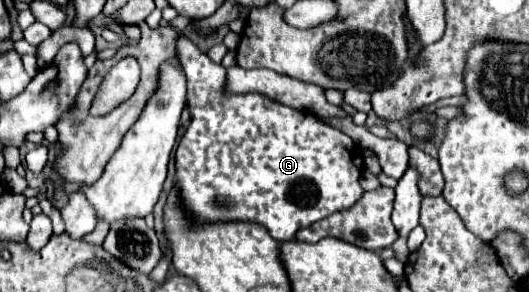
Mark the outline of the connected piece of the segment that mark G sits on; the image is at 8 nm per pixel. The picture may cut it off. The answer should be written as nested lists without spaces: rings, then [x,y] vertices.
[[[180,35],[178,55],[188,79],[188,107],[192,121],[176,149],[176,185],[182,203],[198,221],[254,221],[268,229],[276,241],[294,239],[302,227],[336,211],[354,207],[364,195],[360,185],[362,153],[346,133],[320,121],[306,111],[294,111],[288,105],[258,93],[228,93],[226,69],[216,65],[188,37]]]

